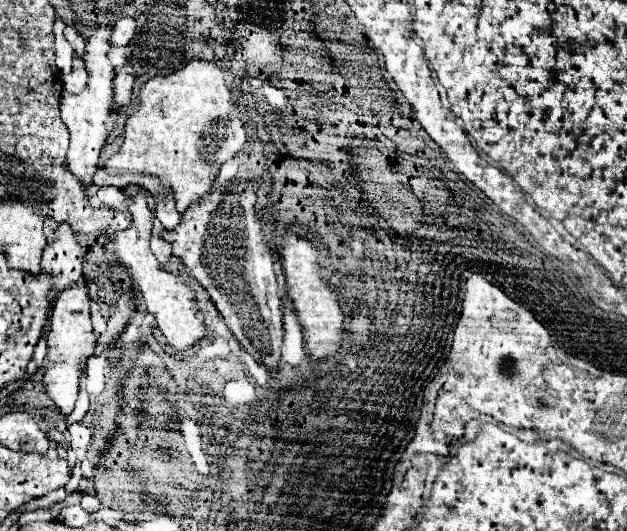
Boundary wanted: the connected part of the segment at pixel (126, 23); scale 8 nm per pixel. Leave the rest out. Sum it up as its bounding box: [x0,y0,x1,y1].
[111,17,137,47]

